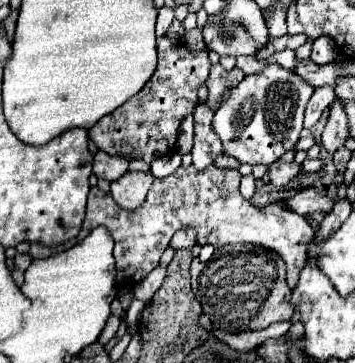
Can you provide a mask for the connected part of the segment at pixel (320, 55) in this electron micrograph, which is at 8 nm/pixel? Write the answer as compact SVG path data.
M328 36L316 38L310 58L312 58L316 64L320 64L320 66L334 62L334 58L336 58L336 46L334 46L334 42L332 42Z

